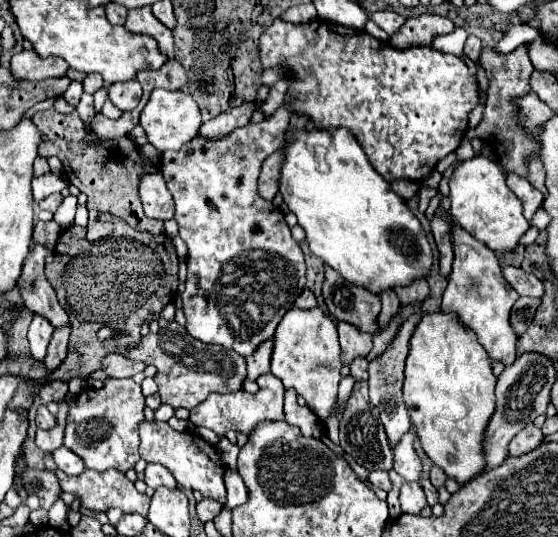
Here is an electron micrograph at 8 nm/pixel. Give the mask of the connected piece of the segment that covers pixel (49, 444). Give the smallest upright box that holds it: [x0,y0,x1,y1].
[35,399,69,453]

